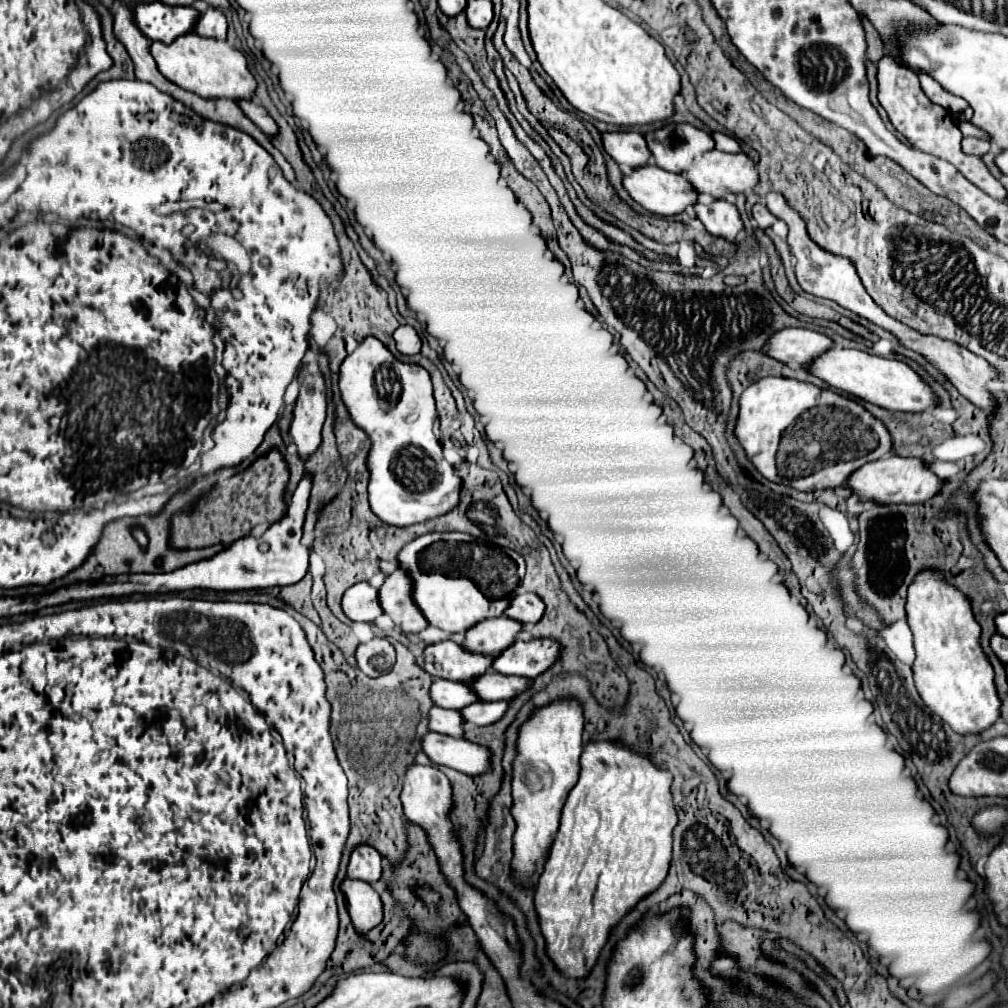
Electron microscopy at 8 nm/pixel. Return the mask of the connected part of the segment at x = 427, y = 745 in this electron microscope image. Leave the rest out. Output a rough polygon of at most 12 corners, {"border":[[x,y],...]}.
{"border":[[428,732],[422,752],[436,764],[476,776],[490,770],[484,746]]}

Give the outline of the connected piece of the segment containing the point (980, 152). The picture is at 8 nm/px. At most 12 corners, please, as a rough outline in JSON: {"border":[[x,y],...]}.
{"border":[[962,138],[962,150],[972,156],[984,156],[990,150],[990,142]]}

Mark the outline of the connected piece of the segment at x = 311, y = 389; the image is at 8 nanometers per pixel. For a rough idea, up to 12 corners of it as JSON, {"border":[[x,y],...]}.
{"border":[[306,376],[290,438],[300,458],[320,446],[326,420],[322,376]]}

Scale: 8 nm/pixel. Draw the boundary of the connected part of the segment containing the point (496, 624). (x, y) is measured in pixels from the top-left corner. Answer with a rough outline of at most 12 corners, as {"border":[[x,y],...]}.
{"border":[[506,616],[478,622],[462,648],[496,656],[516,640],[522,624]]}

